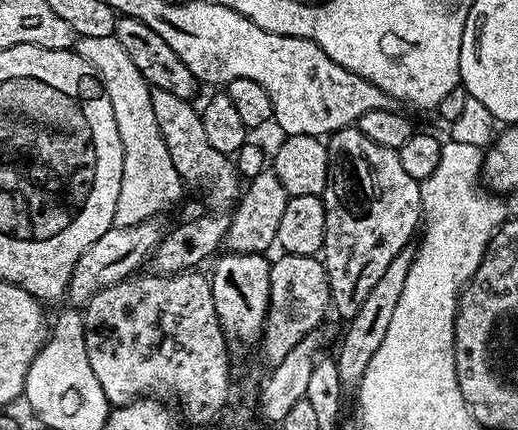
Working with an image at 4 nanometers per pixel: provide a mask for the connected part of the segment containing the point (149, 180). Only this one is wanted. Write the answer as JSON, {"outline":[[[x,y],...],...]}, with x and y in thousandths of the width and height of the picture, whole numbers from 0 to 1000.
{"outline":[[[224,86],[153,88],[147,116],[154,133],[162,133],[162,142],[176,147],[187,163],[208,235],[216,235],[216,263],[224,272],[236,330],[239,393],[232,458],[224,467],[220,526],[245,528],[311,502],[311,491],[324,488],[349,458],[355,428],[332,384],[332,365],[324,365],[324,337],[317,337],[317,319],[301,291],[290,195],[270,160],[255,151],[247,123],[239,123],[239,105],[232,105]]]}

